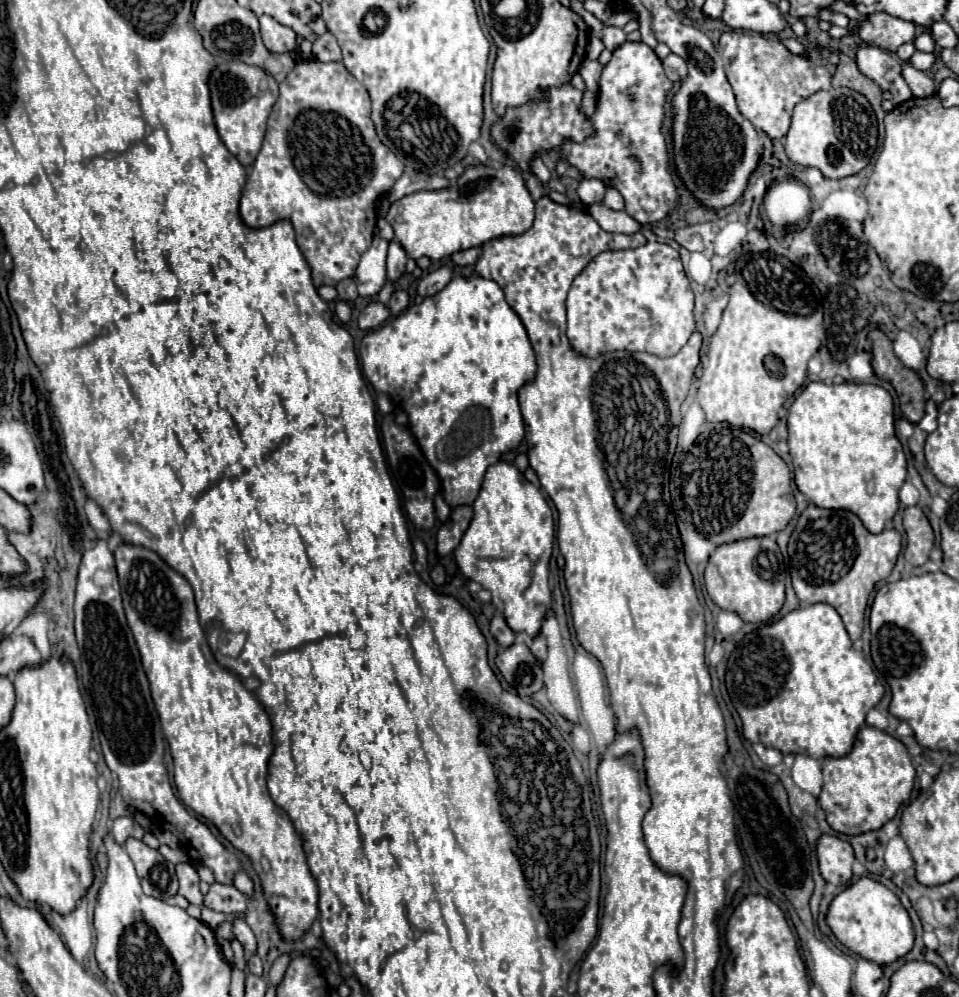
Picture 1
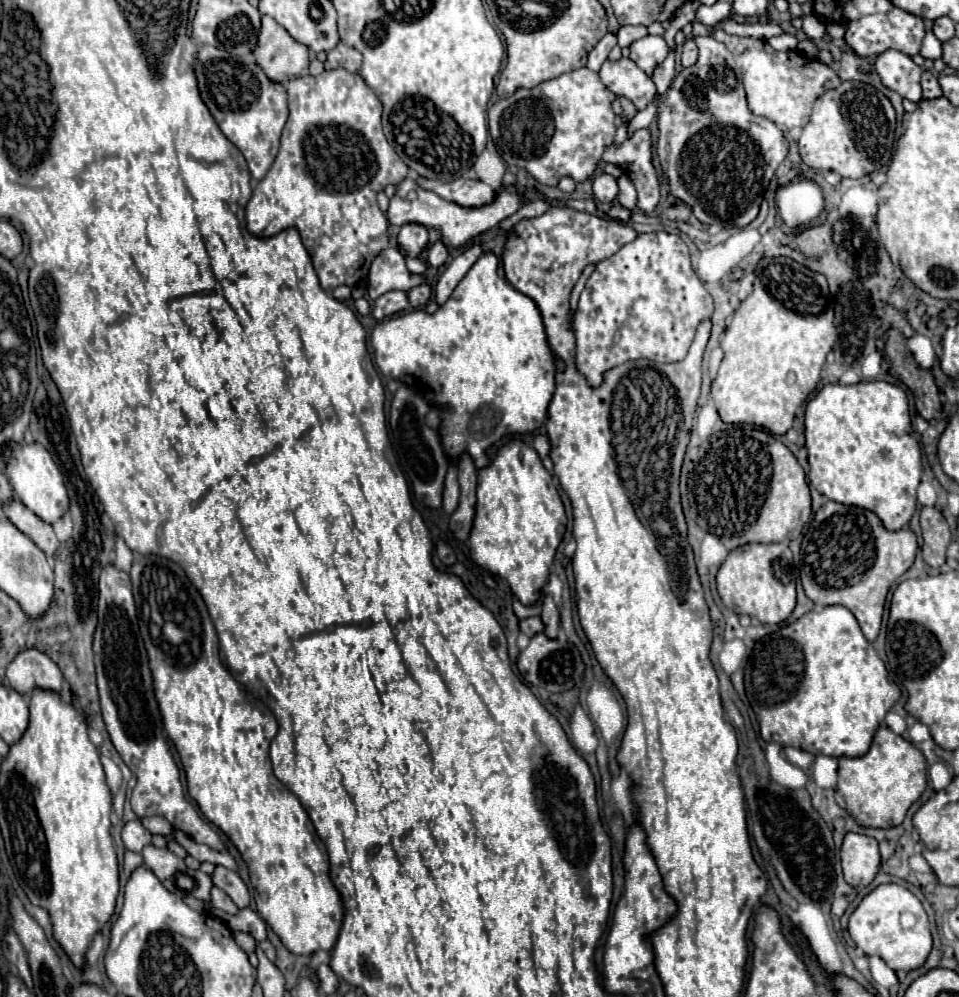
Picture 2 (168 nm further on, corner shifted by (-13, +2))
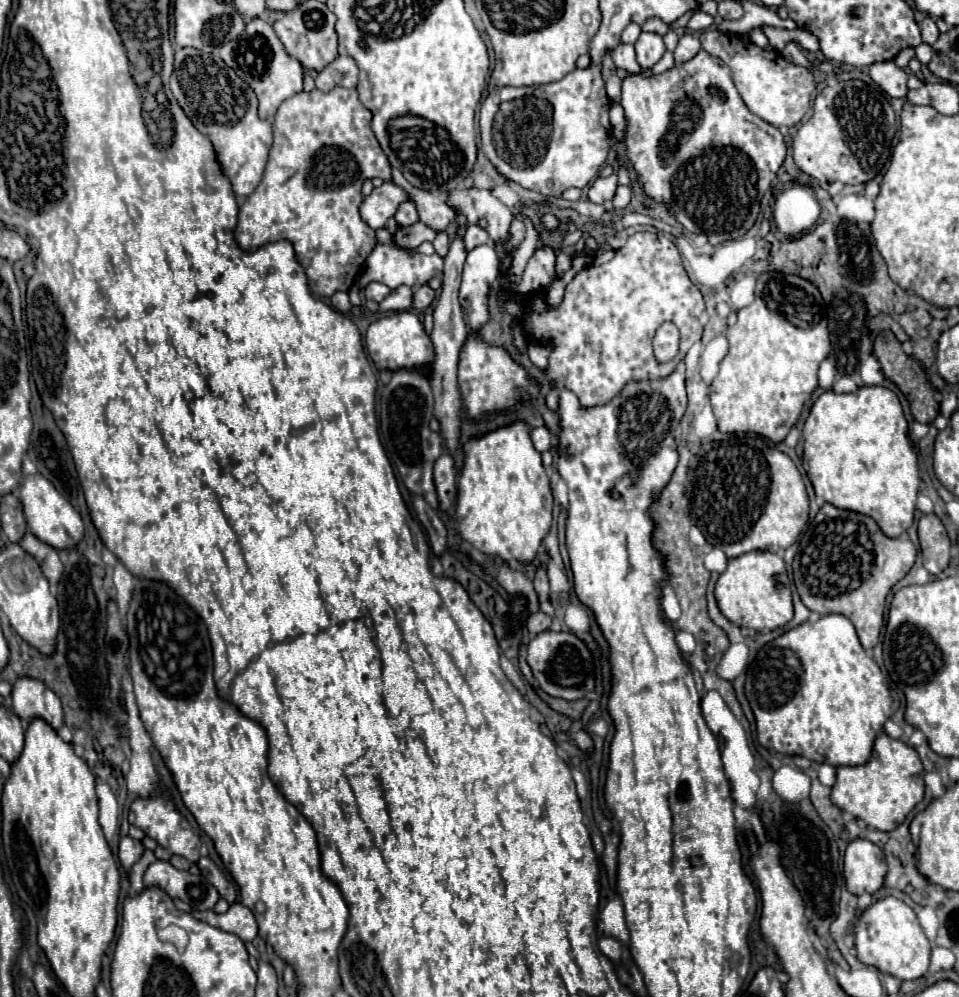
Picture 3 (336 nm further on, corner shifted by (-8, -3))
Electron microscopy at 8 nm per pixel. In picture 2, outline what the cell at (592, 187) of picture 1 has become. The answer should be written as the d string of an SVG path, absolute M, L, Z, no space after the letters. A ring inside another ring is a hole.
M607 173L597 175L593 179L593 195L601 203L611 203L617 197L617 179Z

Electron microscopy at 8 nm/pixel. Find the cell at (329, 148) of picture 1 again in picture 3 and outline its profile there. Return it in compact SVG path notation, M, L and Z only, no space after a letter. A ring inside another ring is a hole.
M336 86L332 88L330 92L322 92L318 88L314 88L312 92L298 92L296 96L284 100L276 112L276 118L274 118L274 144L270 148L270 160L268 160L268 166L264 170L264 176L262 176L262 182L258 184L258 188L252 192L252 196L246 198L246 202L240 206L240 214L238 214L238 226L236 226L236 242L240 244L242 250L256 250L268 242L276 242L276 240L288 240L292 242L294 250L296 250L296 256L298 256L298 262L304 266L304 272L308 276L308 282L310 282L310 290L314 296L318 298L330 298L334 292L338 290L350 290L360 272L362 272L362 266L366 262L366 258L370 256L370 252L376 248L378 240L376 240L376 232L362 220L360 216L360 204L364 200L362 196L362 184L364 180L372 180L372 178L382 178L382 180L392 180L392 166L386 158L386 154L382 152L372 128L370 128L370 120L372 120L372 112L360 102L358 98L358 92L356 90L350 90L350 88L342 88L342 86Z

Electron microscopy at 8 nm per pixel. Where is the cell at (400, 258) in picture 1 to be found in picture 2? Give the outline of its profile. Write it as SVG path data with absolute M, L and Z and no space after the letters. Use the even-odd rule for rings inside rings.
M405 223L399 229L397 235L397 243L409 253L409 257L417 257L421 253L421 249L427 245L427 227L425 225L417 225L417 223Z

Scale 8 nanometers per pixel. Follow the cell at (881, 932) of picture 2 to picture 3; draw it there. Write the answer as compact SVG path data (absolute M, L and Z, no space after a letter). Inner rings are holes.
M886 896L874 902L858 920L854 930L854 946L858 960L866 966L874 966L880 972L892 974L900 980L918 980L924 976L930 964L930 942L916 918L916 912L902 900Z

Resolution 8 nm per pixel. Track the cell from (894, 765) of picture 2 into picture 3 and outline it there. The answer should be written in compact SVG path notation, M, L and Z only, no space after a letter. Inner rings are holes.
M880 732L874 742L872 756L862 766L838 766L836 784L832 786L832 802L850 812L866 826L890 832L904 822L908 812L924 798L924 768L916 750L902 740L894 740Z

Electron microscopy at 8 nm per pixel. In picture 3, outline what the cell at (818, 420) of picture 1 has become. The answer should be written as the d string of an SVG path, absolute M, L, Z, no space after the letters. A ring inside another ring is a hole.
M862 386L850 394L824 392L804 422L804 458L808 460L808 478L816 496L836 508L852 510L874 518L888 538L898 538L914 520L914 504L920 486L918 458L908 438L908 424L898 396L882 386Z

